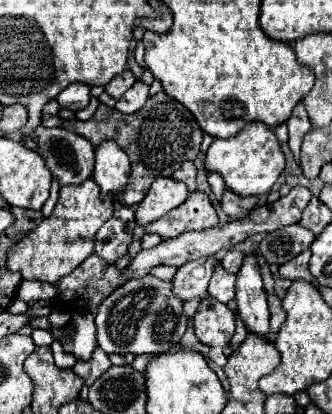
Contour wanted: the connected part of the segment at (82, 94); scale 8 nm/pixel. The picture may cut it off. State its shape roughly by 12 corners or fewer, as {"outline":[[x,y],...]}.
{"outline":[[70,84],[56,96],[60,108],[82,110],[90,102],[86,84]]}

